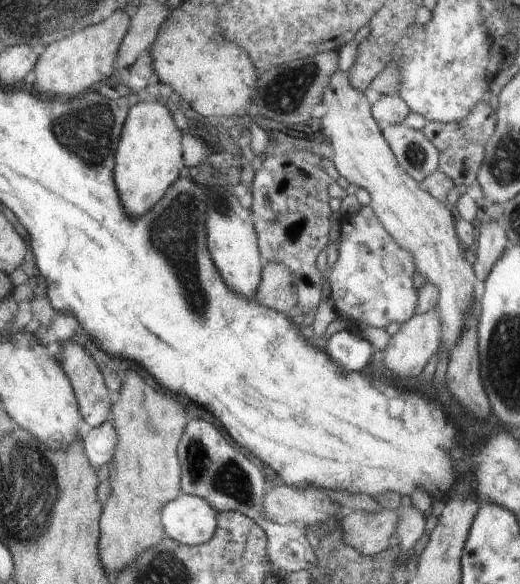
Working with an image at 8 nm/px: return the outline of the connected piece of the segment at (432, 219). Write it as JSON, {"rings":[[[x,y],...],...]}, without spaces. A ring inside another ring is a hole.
{"rings":[[[336,70],[328,80],[328,85],[322,92],[323,103],[326,103],[326,114],[321,117],[322,133],[325,139],[334,148],[332,161],[338,173],[349,180],[349,183],[356,183],[371,195],[370,207],[373,213],[378,216],[386,231],[394,237],[400,247],[408,250],[413,255],[417,271],[424,275],[428,282],[432,282],[439,291],[436,310],[439,311],[439,322],[441,323],[441,348],[443,345],[449,349],[457,342],[461,334],[461,327],[465,326],[465,313],[469,310],[474,299],[474,283],[476,283],[473,267],[464,259],[462,242],[456,234],[454,216],[450,214],[451,208],[434,199],[425,188],[412,179],[401,168],[393,151],[384,139],[382,129],[376,123],[371,114],[371,105],[364,92],[358,91],[351,86],[349,70]]]}

